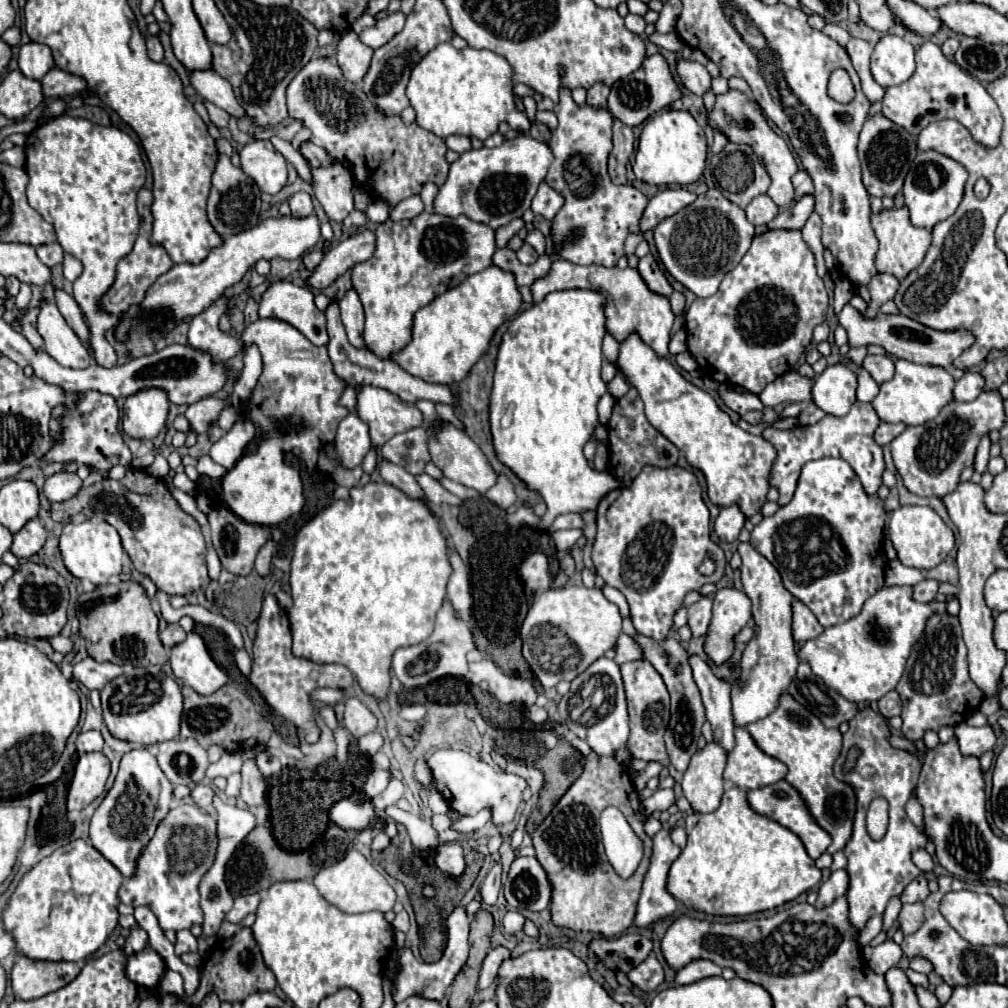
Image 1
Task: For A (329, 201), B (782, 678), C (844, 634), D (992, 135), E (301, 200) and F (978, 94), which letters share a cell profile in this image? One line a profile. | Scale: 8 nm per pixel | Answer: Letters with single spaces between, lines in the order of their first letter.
A
B
C
D F
E

